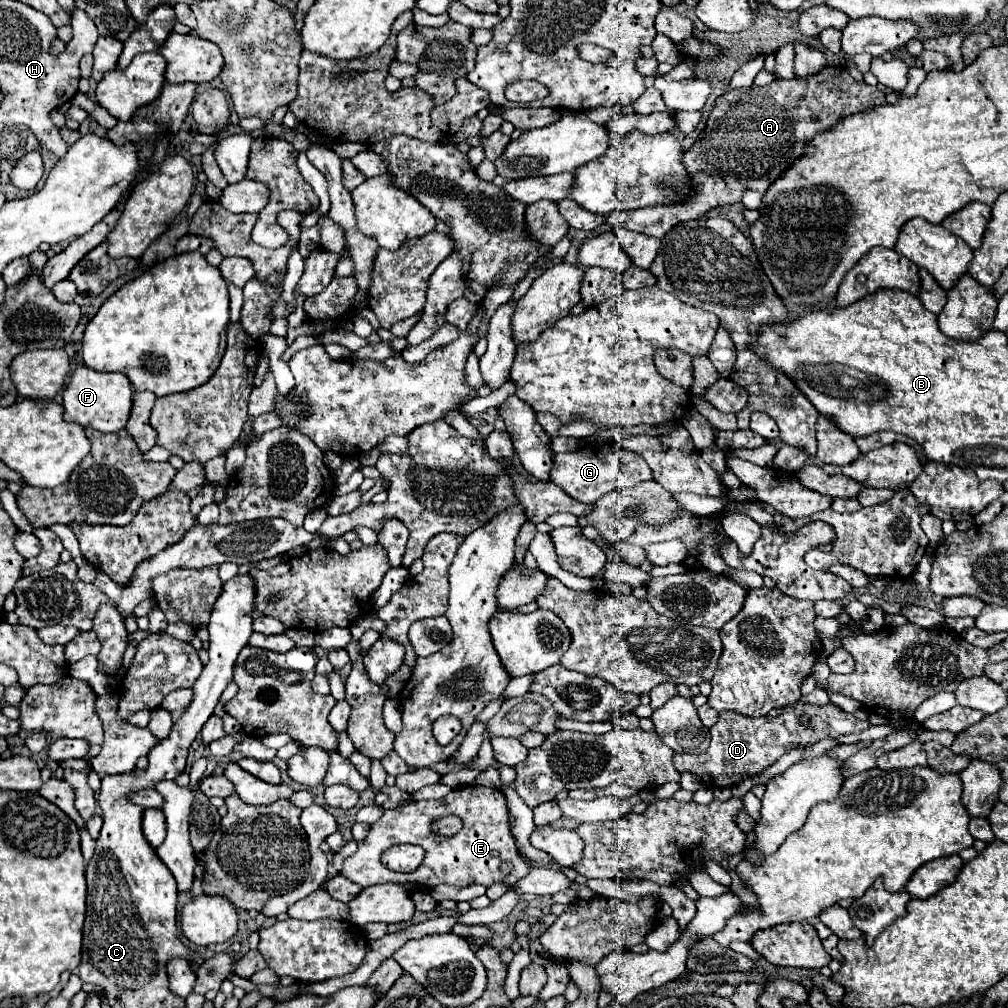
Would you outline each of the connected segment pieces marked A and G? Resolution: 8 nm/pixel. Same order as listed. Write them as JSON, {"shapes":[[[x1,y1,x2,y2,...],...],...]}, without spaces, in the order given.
{"shapes":[[[827,66,815,76,783,80,777,78,769,86,751,86,733,90,717,98,701,140,683,154,689,176,695,182,695,196,675,206,653,206,641,210,613,212,607,218,609,228,629,228,653,238,663,238,673,226,695,220,709,210,741,200,747,188,767,192,767,188,783,174,783,170,803,154,805,144,819,130,831,128,845,116,885,104,885,92,865,82,857,82,843,68]],[[599,444,593,448,583,448,567,454,555,454,555,464,551,470,551,482,555,486,559,486,571,498,579,502,589,502,589,504,597,502,607,492,629,488,651,478,653,478,651,468,641,456,637,456,635,452,621,450,615,444]]]}

